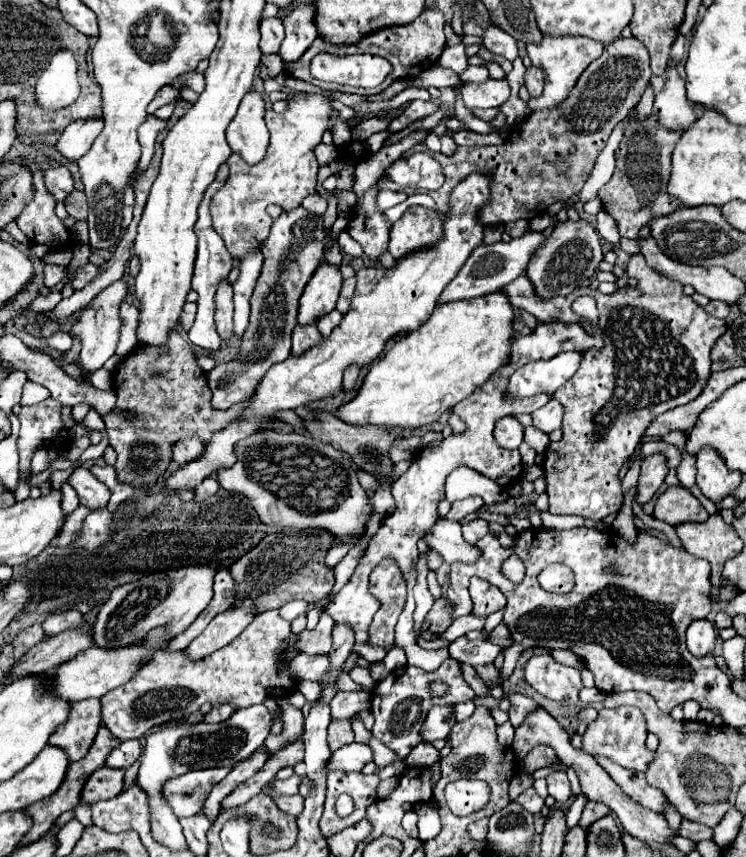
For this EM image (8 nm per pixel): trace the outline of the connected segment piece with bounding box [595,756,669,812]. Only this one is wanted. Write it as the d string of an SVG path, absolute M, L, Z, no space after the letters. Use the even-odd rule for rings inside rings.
M595 756L595 760L621 786L621 790L627 796L631 796L635 802L639 802L639 804L643 804L647 808L653 808L655 812L661 812L663 806L669 804L659 788L653 788L653 786L647 784L643 772L625 770L625 768L621 768L619 764L615 764L613 760L609 760L605 756Z

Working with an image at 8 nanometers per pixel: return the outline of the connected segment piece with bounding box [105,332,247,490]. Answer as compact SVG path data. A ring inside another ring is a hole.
M177 332L169 336L169 348L165 348L165 352L137 346L127 358L123 358L115 372L113 388L117 394L117 410L137 412L133 420L125 420L117 412L105 416L109 444L117 452L117 480L137 490L151 490L165 476L173 462L173 444L191 436L209 444L211 434L227 428L247 408L247 402L241 402L235 410L211 408L211 390L205 372L197 364L189 342L185 342ZM159 372L161 376L155 376Z

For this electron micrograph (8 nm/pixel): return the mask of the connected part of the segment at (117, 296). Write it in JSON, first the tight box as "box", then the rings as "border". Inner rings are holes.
{"box":[69,280,129,372],"border":[[[115,280],[111,282],[105,290],[101,290],[91,304],[81,312],[79,320],[73,324],[73,328],[69,330],[71,338],[77,338],[81,342],[81,352],[79,358],[83,362],[83,368],[93,372],[97,368],[101,368],[117,350],[117,342],[119,342],[119,330],[121,330],[121,316],[119,316],[119,306],[125,300],[125,296],[129,294],[129,284],[127,280]],[[87,344],[87,350],[85,350]]]}

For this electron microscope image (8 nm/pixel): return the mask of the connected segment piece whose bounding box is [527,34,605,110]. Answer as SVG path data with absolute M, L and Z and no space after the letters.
M543 34L541 42L527 42L527 56L531 58L533 66L541 68L545 74L545 90L541 98L527 102L531 110L541 110L541 108L555 108L555 104L561 104L573 84L577 82L577 76L593 62L597 56L601 56L605 44L591 40L587 36L551 36Z

